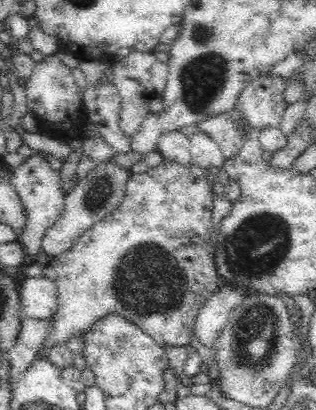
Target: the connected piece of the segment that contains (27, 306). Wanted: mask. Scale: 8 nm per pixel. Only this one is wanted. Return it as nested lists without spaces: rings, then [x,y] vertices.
[[[45,276],[25,278],[18,285],[22,312],[32,319],[50,319],[59,308],[58,288],[55,281]]]

